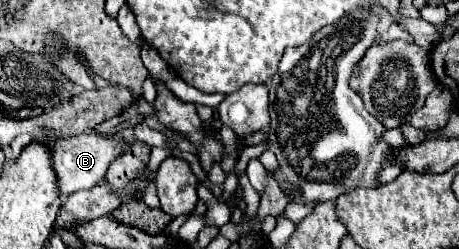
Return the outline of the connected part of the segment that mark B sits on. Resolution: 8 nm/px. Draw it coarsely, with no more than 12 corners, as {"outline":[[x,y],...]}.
{"outline":[[97,132],[53,140],[61,194],[91,190],[131,144]]}

